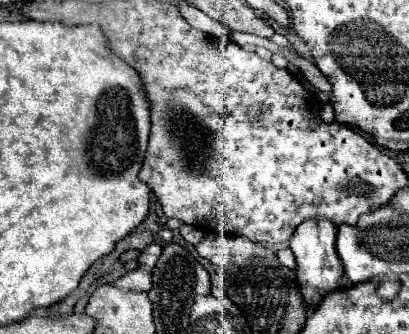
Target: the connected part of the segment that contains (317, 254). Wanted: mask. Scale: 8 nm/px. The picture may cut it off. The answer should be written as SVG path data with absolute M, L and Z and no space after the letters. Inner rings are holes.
M324 216L304 220L290 238L290 248L298 262L298 268L296 268L298 286L300 286L300 292L304 296L304 302L308 308L314 308L322 300L322 298L314 298L316 294L324 296L324 294L340 288L340 278L344 272L342 272L342 262L336 254L334 240L336 240L336 224Z

